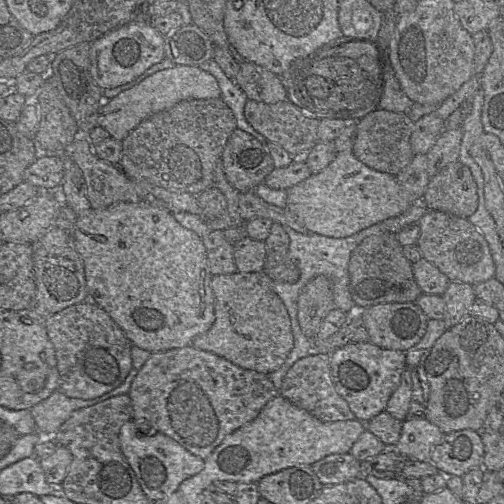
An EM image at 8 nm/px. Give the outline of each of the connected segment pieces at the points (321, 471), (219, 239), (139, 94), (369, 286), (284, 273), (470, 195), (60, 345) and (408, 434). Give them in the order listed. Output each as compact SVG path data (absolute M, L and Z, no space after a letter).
M351 453L332 454L311 465L323 486L341 484L361 476L361 462Z
M211 230L201 237L207 253L207 264L212 275L237 272L234 262L233 244L228 242L222 230Z
M175 65L150 75L108 102L103 97L102 106L96 113L96 125L104 128L110 138L123 141L141 122L181 101L220 97L221 90L213 75L198 66Z
M384 232L365 238L352 252L349 261L349 291L357 308L367 308L381 303L416 303L422 294L417 285L412 263L403 254L403 246L396 233Z
M273 222L269 236L264 241L266 258L263 271L273 280L295 283L300 278L300 271L289 258L290 239L283 226Z
M460 161L443 167L430 179L421 203L428 210L470 217L478 206L477 185L470 169Z
M81 302L45 319L54 345L59 390L70 398L92 399L120 386L132 369L132 344L110 315L95 302Z
M427 418L406 419L394 449L403 458L430 461L433 449L441 443L444 435Z

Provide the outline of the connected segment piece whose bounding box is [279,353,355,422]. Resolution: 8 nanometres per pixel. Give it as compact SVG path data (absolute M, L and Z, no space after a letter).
M312 353L295 362L282 381L279 395L323 422L353 420L355 415L348 403L337 393L331 380L329 355Z

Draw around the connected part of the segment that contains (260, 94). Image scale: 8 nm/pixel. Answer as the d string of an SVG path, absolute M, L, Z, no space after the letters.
M244 61L239 64L239 71L234 81L248 100L267 104L288 100L282 78L251 62Z

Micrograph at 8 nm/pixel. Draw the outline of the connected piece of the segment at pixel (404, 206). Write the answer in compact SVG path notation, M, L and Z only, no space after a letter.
M339 152L335 159L322 171L312 174L287 191L287 208L310 233L344 238L356 234L372 225L405 212L413 203L397 182L394 175L376 171L360 160L352 152Z

